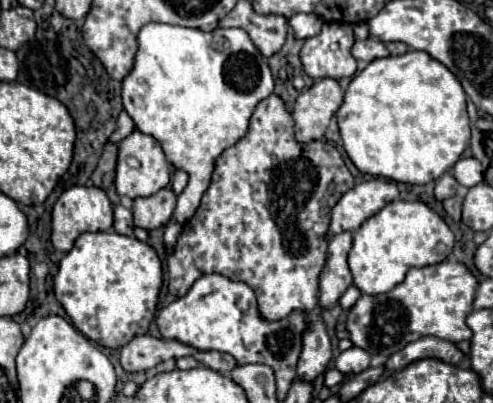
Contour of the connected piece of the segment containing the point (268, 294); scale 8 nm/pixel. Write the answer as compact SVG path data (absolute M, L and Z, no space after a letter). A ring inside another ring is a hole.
M271 95L267 97L265 101L261 101L255 109L255 113L251 115L251 125L249 125L249 131L247 135L235 143L233 147L229 147L227 151L221 153L221 157L217 159L217 165L215 165L215 173L213 173L213 179L211 179L211 185L209 189L205 191L203 199L201 199L201 205L197 207L195 215L183 225L183 231L177 239L177 245L175 245L175 253L169 255L167 259L167 265L169 265L169 293L175 295L175 297L183 297L191 285L203 275L203 273L221 273L233 281L243 281L247 283L255 295L257 295L257 303L259 303L259 311L265 319L269 321L275 321L275 319L283 319L287 317L293 309L303 309L305 313L313 311L317 307L317 301L319 301L319 273L323 269L323 263L325 263L325 255L327 255L327 233L329 233L329 223L331 223L331 209L335 207L335 203L341 199L341 195L345 195L351 187L355 185L353 181L353 175L349 173L341 153L327 141L313 141L313 143L297 143L295 139L295 123L293 123L293 117L291 113L285 109L285 103L281 97L277 95Z

